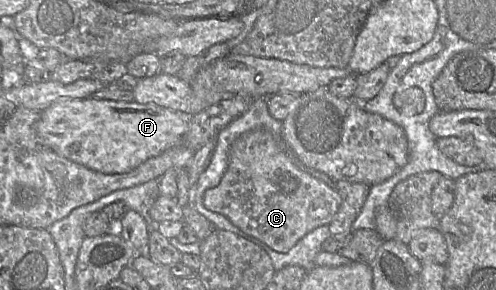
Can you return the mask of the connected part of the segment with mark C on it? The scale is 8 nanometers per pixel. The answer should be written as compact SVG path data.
M255 129L239 136L229 149L228 167L218 186L205 191L204 206L227 217L246 234L271 249L286 253L307 233L328 225L341 204L338 191L301 169L301 162L266 129Z

